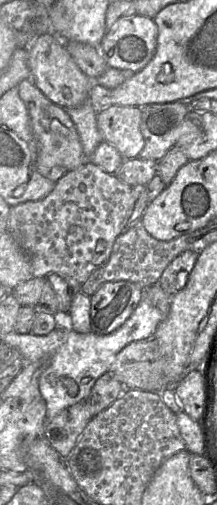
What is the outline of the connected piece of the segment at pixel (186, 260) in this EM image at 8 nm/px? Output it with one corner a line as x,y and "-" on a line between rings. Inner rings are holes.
187,250
175,257
164,269
158,281
161,288
169,295
183,289
198,256
199,253

